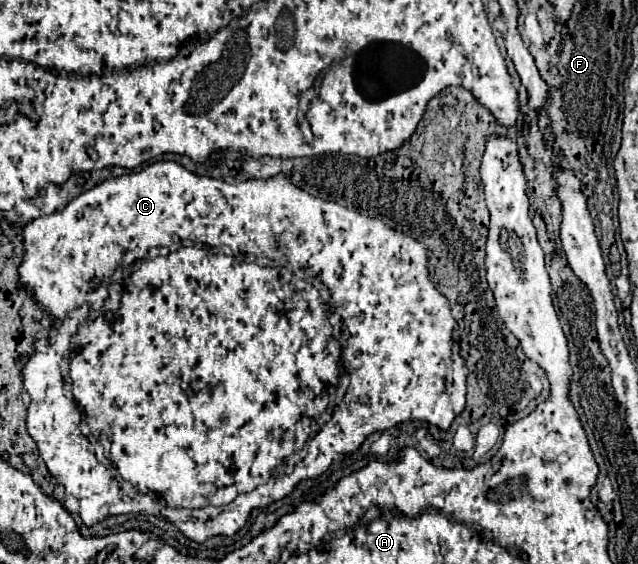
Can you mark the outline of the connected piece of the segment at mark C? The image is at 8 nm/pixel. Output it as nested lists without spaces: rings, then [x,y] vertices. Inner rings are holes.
[[[154,162],[154,164],[146,166],[142,172],[128,174],[128,176],[118,176],[118,178],[108,178],[108,180],[104,180],[104,182],[96,184],[94,188],[90,188],[90,190],[86,190],[86,192],[78,194],[78,196],[76,196],[76,198],[74,198],[74,200],[72,200],[72,202],[70,202],[64,210],[60,210],[60,212],[56,212],[56,214],[52,214],[52,216],[46,216],[46,218],[36,218],[36,220],[28,222],[28,224],[24,226],[24,230],[22,230],[22,236],[24,236],[24,258],[22,258],[20,266],[18,266],[20,288],[22,288],[22,290],[26,290],[26,292],[34,298],[34,302],[42,308],[42,312],[46,312],[46,314],[50,316],[50,320],[52,320],[52,328],[50,328],[50,334],[48,334],[48,350],[46,350],[46,352],[34,352],[34,354],[28,358],[28,362],[26,362],[26,366],[22,368],[22,372],[20,372],[20,376],[22,376],[22,386],[24,386],[24,390],[26,390],[26,392],[30,394],[30,398],[32,398],[30,408],[28,408],[26,426],[28,426],[28,434],[32,436],[32,440],[34,440],[34,442],[36,442],[36,446],[38,446],[38,452],[40,452],[40,456],[42,456],[44,464],[48,466],[48,472],[50,472],[52,476],[56,476],[56,480],[64,486],[64,490],[66,490],[68,494],[72,494],[72,496],[80,502],[80,518],[82,518],[82,522],[84,522],[86,526],[94,526],[94,524],[98,524],[98,522],[106,520],[108,516],[116,516],[116,514],[144,514],[144,510],[146,510],[146,512],[152,512],[152,510],[154,510],[152,514],[166,514],[166,518],[168,518],[170,522],[174,522],[174,524],[178,526],[178,530],[180,530],[186,538],[190,538],[190,540],[194,540],[194,542],[198,542],[198,544],[206,542],[206,540],[208,540],[208,538],[212,538],[212,536],[234,536],[240,528],[244,528],[244,524],[248,522],[250,512],[252,512],[254,508],[262,508],[262,506],[268,506],[268,504],[276,502],[276,500],[282,500],[284,496],[288,496],[288,494],[296,488],[296,484],[298,484],[300,480],[308,480],[308,478],[318,478],[318,476],[322,476],[322,474],[324,474],[324,472],[326,472],[326,470],[328,470],[334,462],[342,460],[342,458],[344,458],[346,454],[350,454],[350,452],[356,452],[356,450],[362,446],[362,442],[364,442],[370,434],[374,434],[374,432],[382,432],[382,430],[388,430],[388,428],[392,428],[392,426],[396,426],[396,424],[400,424],[400,422],[410,422],[410,420],[426,420],[428,424],[434,424],[438,430],[448,430],[448,428],[450,428],[450,424],[452,424],[452,420],[454,420],[454,418],[456,418],[456,416],[458,416],[458,414],[466,408],[466,378],[468,378],[468,368],[466,368],[464,358],[460,356],[460,328],[458,328],[458,322],[454,320],[454,316],[452,316],[452,312],[450,312],[450,302],[448,302],[448,298],[446,298],[440,290],[436,290],[436,286],[434,286],[434,282],[432,282],[432,278],[430,278],[430,272],[428,272],[428,252],[426,252],[426,246],[424,246],[422,242],[418,242],[416,238],[412,238],[412,236],[404,234],[402,230],[396,230],[396,228],[392,228],[392,226],[384,224],[380,218],[370,218],[370,216],[360,214],[358,210],[348,210],[348,208],[344,208],[344,206],[340,206],[340,204],[336,204],[336,202],[328,202],[328,200],[322,200],[322,198],[310,196],[310,194],[308,194],[308,192],[304,192],[300,186],[292,184],[292,182],[290,182],[284,174],[276,174],[276,176],[268,178],[268,180],[246,180],[246,182],[240,182],[240,184],[228,184],[228,182],[224,182],[224,180],[216,180],[216,178],[208,178],[208,176],[198,176],[198,174],[192,174],[192,172],[188,172],[184,166],[180,166],[178,162]],[[176,240],[204,242],[206,246],[230,246],[234,255],[242,253],[252,255],[256,258],[268,258],[271,261],[276,262],[276,265],[281,266],[282,268],[278,268],[278,266],[260,266],[260,264],[256,264],[256,262],[238,262],[236,258],[226,256],[226,254],[218,254],[216,250],[210,250],[210,248],[182,248],[182,250],[174,250],[174,252],[170,252],[168,256],[158,256],[158,258],[154,258],[154,260],[146,260],[146,262],[144,262],[138,270],[132,270],[132,272],[130,272],[130,274],[126,274],[120,282],[112,282],[112,284],[108,284],[108,286],[106,286],[106,288],[108,288],[108,298],[104,300],[102,308],[100,308],[100,310],[92,310],[92,312],[90,312],[90,316],[88,316],[82,324],[78,324],[78,330],[76,330],[78,310],[84,306],[84,302],[88,302],[88,298],[96,298],[96,296],[100,298],[100,290],[96,290],[96,278],[108,278],[108,274],[112,274],[112,270],[116,270],[118,266],[128,266],[128,264],[132,264],[134,260],[148,256],[148,250],[150,250],[150,248],[154,248],[154,246],[172,246]],[[314,274],[318,274],[318,276],[322,278],[322,282],[328,286],[328,290],[332,292],[332,310],[336,310],[336,312],[342,316],[342,322],[344,322],[344,326],[346,326],[346,328],[348,328],[348,332],[350,332],[350,338],[348,338],[348,344],[346,344],[346,348],[344,348],[344,350],[342,350],[342,346],[338,344],[338,340],[334,338],[334,326],[332,326],[332,324],[330,324],[330,320],[328,320],[328,316],[330,316],[330,304],[328,304],[328,302],[324,302],[324,300],[320,298],[318,290],[316,290],[312,284],[308,284],[308,282],[306,282],[306,280],[311,281]],[[72,330],[76,330],[76,334],[70,338],[70,350],[72,350],[74,354],[72,354],[72,358],[70,358],[70,362],[68,362],[68,378],[70,378],[70,382],[72,382],[72,394],[74,394],[76,404],[82,408],[84,420],[86,420],[86,424],[88,424],[88,428],[90,428],[92,438],[94,438],[94,440],[96,440],[96,442],[104,448],[104,454],[106,454],[106,456],[108,456],[108,460],[114,464],[114,468],[116,468],[118,476],[122,476],[122,480],[130,482],[130,484],[132,484],[132,488],[134,488],[138,494],[150,494],[150,492],[154,492],[154,494],[156,494],[156,502],[158,502],[158,504],[166,504],[166,506],[170,506],[170,508],[228,506],[228,504],[232,504],[232,502],[234,502],[240,494],[244,494],[244,496],[240,496],[240,502],[236,502],[236,506],[228,506],[228,510],[222,510],[222,512],[218,512],[218,516],[214,516],[212,520],[204,522],[204,520],[196,520],[196,516],[194,516],[190,510],[160,510],[160,506],[156,506],[156,502],[152,502],[152,498],[130,498],[130,496],[124,496],[124,494],[120,492],[120,488],[118,488],[118,484],[116,484],[114,476],[112,476],[112,474],[104,468],[104,464],[102,464],[102,462],[98,462],[98,460],[96,460],[92,442],[84,442],[84,436],[82,436],[82,434],[80,434],[80,430],[78,430],[78,426],[80,426],[80,410],[76,410],[76,406],[72,406],[72,394],[68,394],[68,386],[64,386],[64,378],[62,378],[62,376],[64,376],[64,358],[68,358],[68,334],[72,334]],[[342,364],[344,364],[346,374],[350,376],[350,384],[348,384],[346,396],[344,396],[344,398],[340,400],[340,404],[334,408],[332,420],[330,420],[328,424],[324,424],[324,426],[322,426],[322,430],[320,430],[320,426],[318,426],[320,416],[322,416],[322,414],[328,410],[328,406],[336,400],[336,390],[340,388]],[[306,444],[308,444],[308,456],[296,464],[294,472],[292,472],[290,476],[280,476],[280,474],[278,474],[274,480],[270,480],[270,478],[274,476],[274,470],[276,470],[276,468],[280,468],[288,456],[292,456],[294,452],[300,452],[302,448],[306,448]]]

